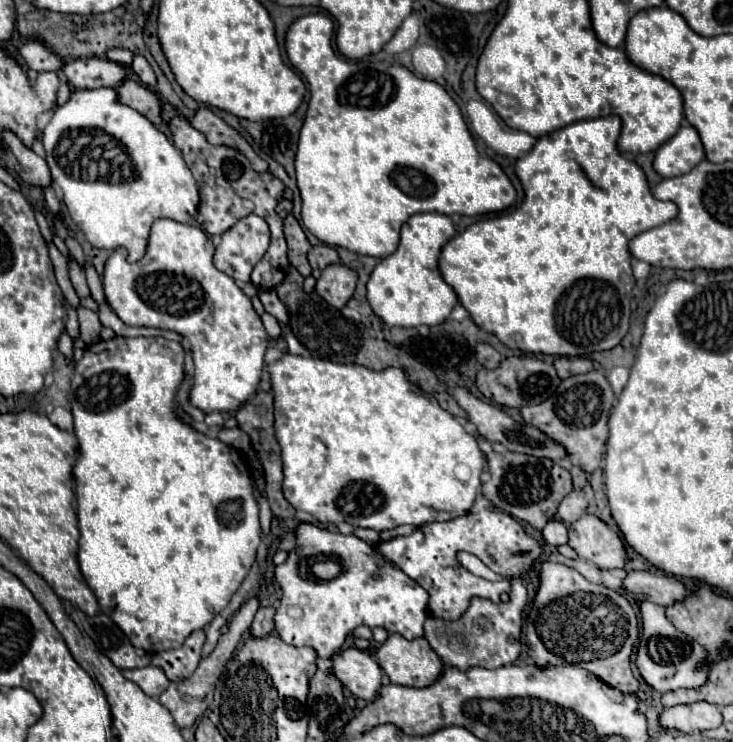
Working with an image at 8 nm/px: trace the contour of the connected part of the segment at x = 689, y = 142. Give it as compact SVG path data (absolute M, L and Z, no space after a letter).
M680 127L678 133L668 139L654 159L654 169L662 177L678 177L690 173L704 159L704 147L694 127Z

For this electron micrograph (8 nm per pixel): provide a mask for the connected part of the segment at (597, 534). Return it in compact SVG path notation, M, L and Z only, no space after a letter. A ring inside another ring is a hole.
M582 515L568 527L568 533L568 545L582 559L596 563L600 569L618 569L626 565L628 553L622 539L596 515Z

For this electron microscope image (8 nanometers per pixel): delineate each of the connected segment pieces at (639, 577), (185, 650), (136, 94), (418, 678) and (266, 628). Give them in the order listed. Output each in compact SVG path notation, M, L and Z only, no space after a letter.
M630 571L624 581L624 589L642 593L650 601L656 601L664 607L682 601L690 593L690 589L680 579L652 571Z
M202 629L194 631L180 649L168 649L168 651L156 653L152 659L152 665L162 667L170 681L182 681L196 671L196 667L202 659L204 639L206 639L206 635Z
M128 79L128 81L124 81L122 87L118 87L118 95L120 95L120 101L124 105L136 109L144 117L148 117L156 127L160 127L162 105L160 105L160 99L150 89L146 89L146 87L138 85L136 81Z
M390 635L376 653L388 679L406 687L428 687L442 671L444 663L424 637L406 641L402 635Z
M260 607L258 609L252 629L250 629L254 637L264 637L270 631L274 631L274 611L276 611L274 607Z

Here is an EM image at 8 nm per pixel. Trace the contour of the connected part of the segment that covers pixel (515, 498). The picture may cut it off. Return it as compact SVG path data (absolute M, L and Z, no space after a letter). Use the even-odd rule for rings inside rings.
M490 453L488 457L490 479L482 485L484 497L488 497L498 509L512 517L526 521L534 529L542 529L554 515L558 503L574 489L572 477L552 459L536 459L526 453Z

